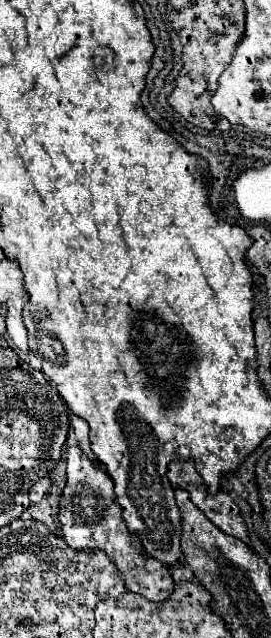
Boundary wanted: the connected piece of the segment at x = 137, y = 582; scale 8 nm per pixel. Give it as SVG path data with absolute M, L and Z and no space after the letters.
M75 441L67 445L67 485L61 491L57 519L61 527L61 539L77 551L103 551L123 575L127 591L139 593L153 603L163 603L169 599L173 593L171 573L159 561L141 555L139 543L133 543L133 535L127 531L121 517L121 507L117 503L111 477L105 469L95 465L95 461L89 459Z

